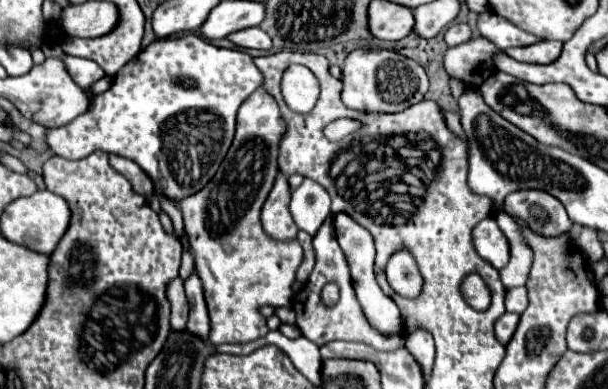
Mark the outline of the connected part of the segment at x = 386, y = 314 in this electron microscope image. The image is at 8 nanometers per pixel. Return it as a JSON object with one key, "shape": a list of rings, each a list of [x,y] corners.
{"shape":[[[337,213],[335,215],[335,235],[337,235],[337,241],[339,241],[339,245],[341,245],[343,253],[345,253],[347,263],[349,263],[351,279],[353,279],[353,289],[355,289],[357,301],[359,301],[367,321],[371,323],[371,327],[375,327],[383,335],[401,335],[403,333],[401,313],[399,313],[397,305],[387,295],[383,295],[383,291],[379,289],[379,285],[375,281],[375,275],[373,275],[375,243],[373,243],[371,233],[365,227],[361,227],[355,219],[351,219],[347,213]]]}

